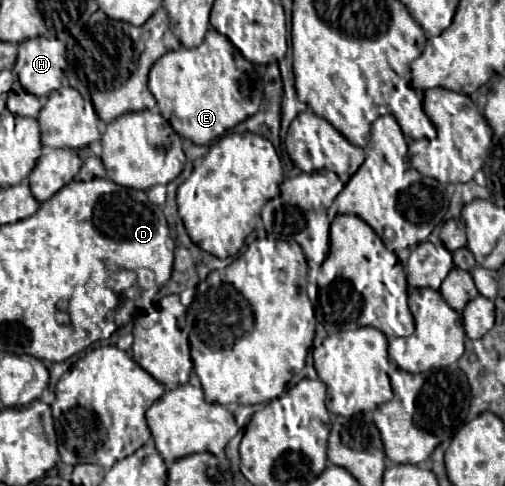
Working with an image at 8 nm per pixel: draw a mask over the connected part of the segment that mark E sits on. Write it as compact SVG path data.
M210 29L204 43L196 49L180 47L178 51L168 51L162 55L150 69L148 89L152 91L160 113L170 121L172 129L180 137L190 139L196 145L208 145L210 141L222 137L226 129L234 128L236 123L258 111L260 83L252 83L252 97L242 97L240 79L244 77L248 63L228 41L228 37L216 29Z

